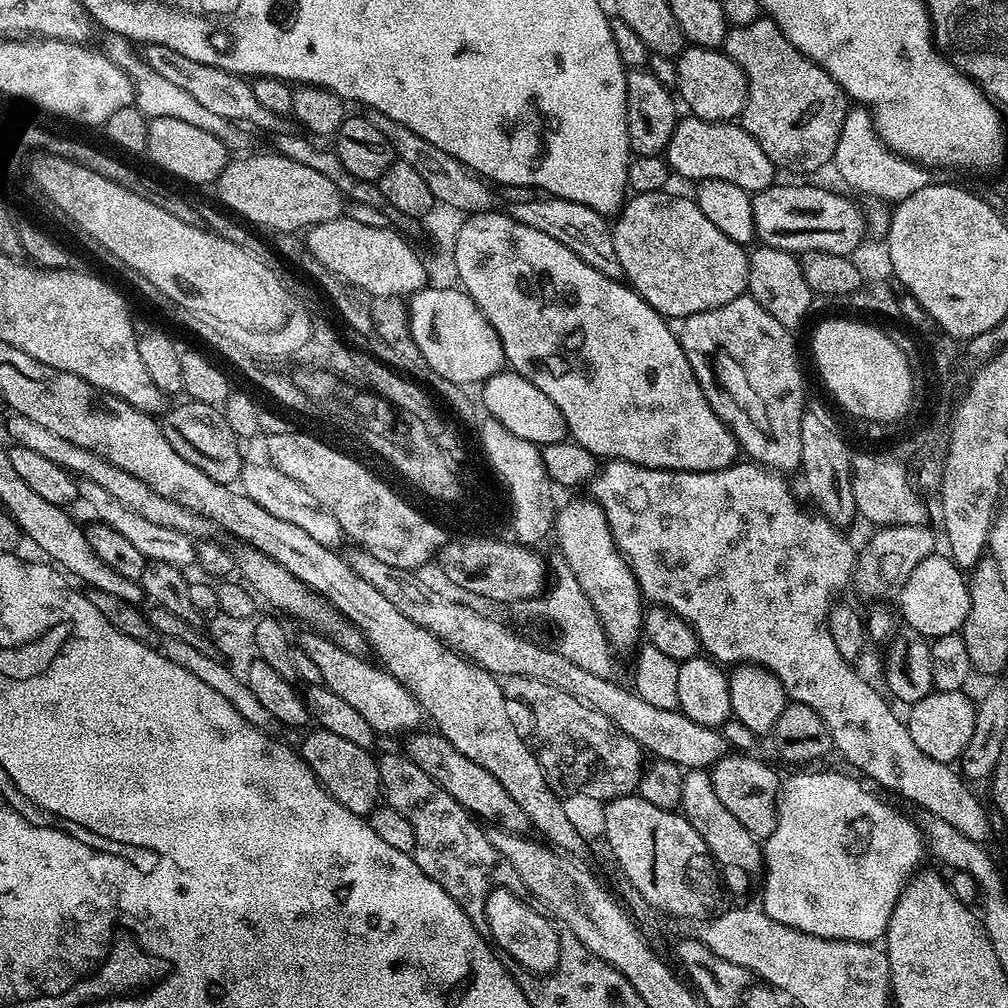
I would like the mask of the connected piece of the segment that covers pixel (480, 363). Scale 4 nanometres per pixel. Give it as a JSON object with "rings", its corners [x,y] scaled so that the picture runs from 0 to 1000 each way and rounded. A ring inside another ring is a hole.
{"rings":[[[429,285],[410,290],[404,299],[407,331],[427,365],[438,375],[459,383],[479,382],[490,371],[501,368],[498,339],[463,290],[455,285]]]}

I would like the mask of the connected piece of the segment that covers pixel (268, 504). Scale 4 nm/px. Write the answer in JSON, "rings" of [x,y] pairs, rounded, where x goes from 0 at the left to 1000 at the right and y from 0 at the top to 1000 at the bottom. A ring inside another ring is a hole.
{"rings":[[[243,459],[242,464],[238,467],[236,480],[244,491],[252,494],[252,498],[256,498],[256,502],[260,502],[260,506],[272,510],[272,514],[281,514],[291,522],[304,526],[304,530],[308,530],[308,534],[313,535],[314,538],[319,538],[319,542],[336,545],[339,529],[335,522],[335,514],[331,514],[331,510],[324,508],[315,498],[315,494],[312,494],[312,490],[308,490],[308,486],[304,486],[304,482],[296,482],[296,478],[292,478],[292,474],[284,474],[284,470],[280,470],[280,466],[271,464],[269,459],[261,459]]]}

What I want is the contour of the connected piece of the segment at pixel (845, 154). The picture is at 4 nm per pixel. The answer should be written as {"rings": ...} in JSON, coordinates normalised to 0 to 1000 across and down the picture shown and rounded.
{"rings":[[[856,105],[844,106],[836,119],[826,164],[843,186],[859,192],[867,192],[883,199],[883,202],[893,201],[925,181],[924,170],[917,164],[891,155],[879,145],[866,123],[864,110]]]}

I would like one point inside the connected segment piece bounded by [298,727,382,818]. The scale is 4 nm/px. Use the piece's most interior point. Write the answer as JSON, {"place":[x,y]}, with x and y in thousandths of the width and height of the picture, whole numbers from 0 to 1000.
{"place":[347,768]}

